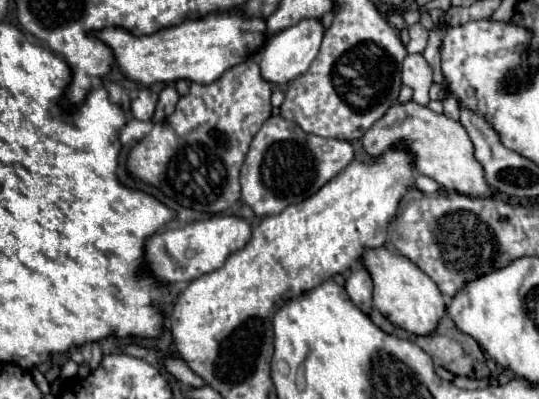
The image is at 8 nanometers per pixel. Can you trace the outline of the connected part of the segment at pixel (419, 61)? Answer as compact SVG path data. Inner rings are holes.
M407 55L403 61L403 85L413 89L413 101L419 105L429 103L429 87L433 85L433 71L423 55Z

